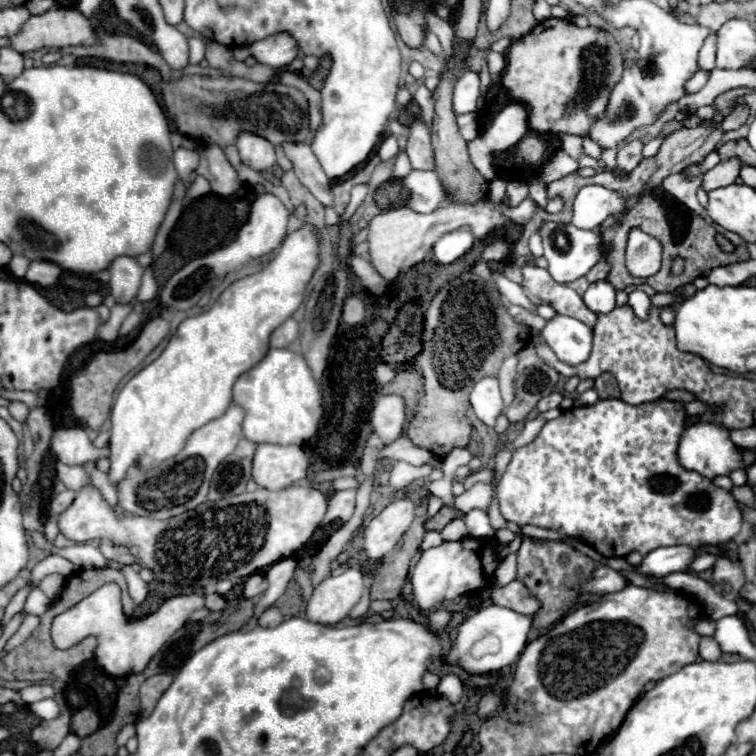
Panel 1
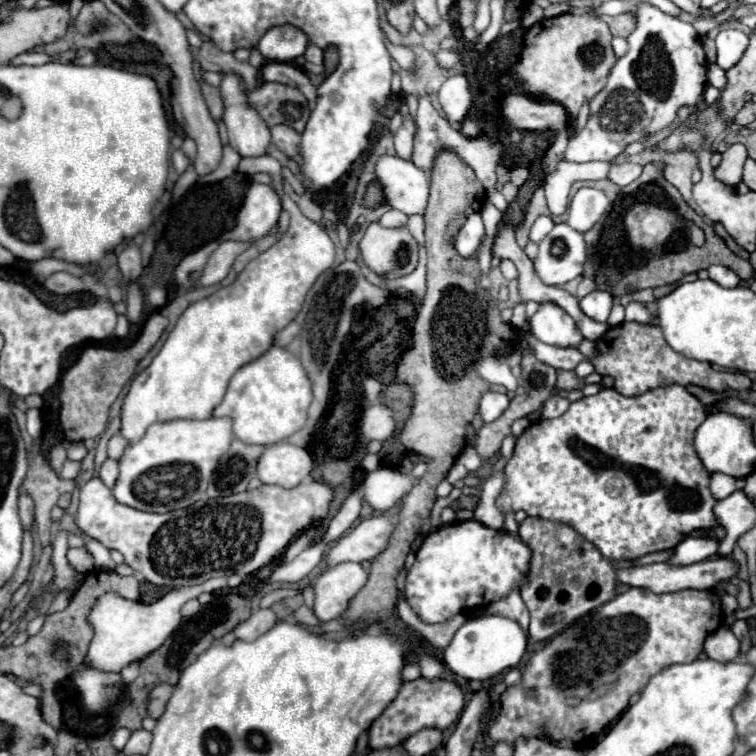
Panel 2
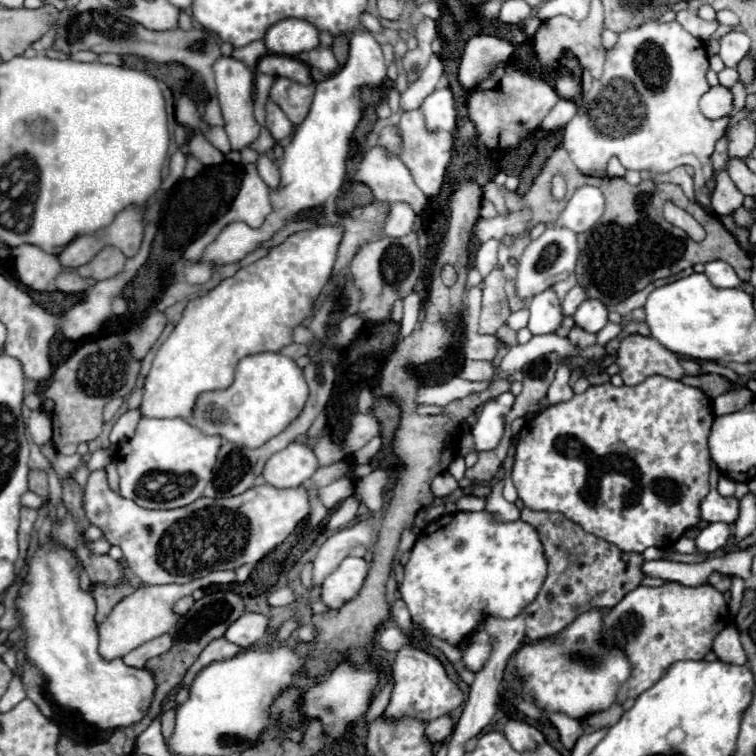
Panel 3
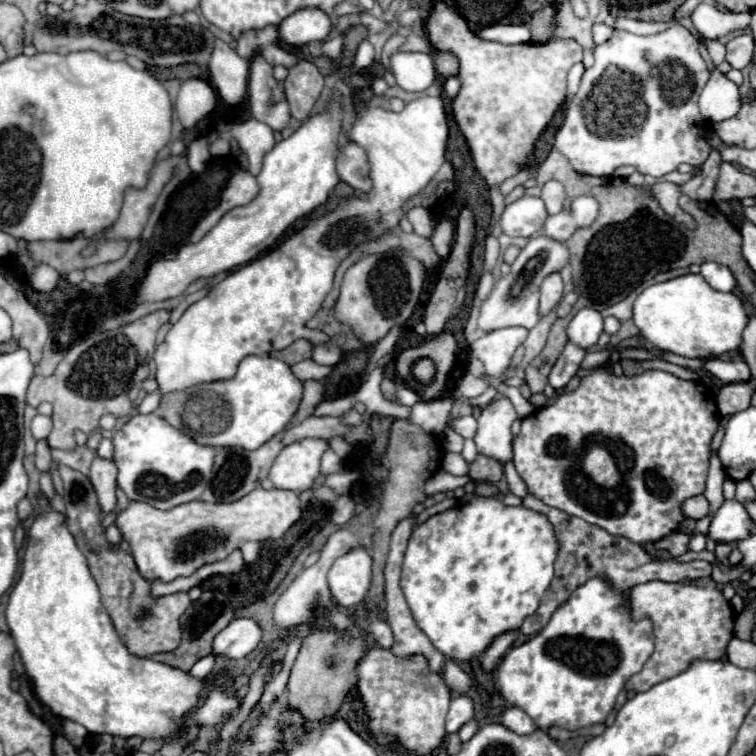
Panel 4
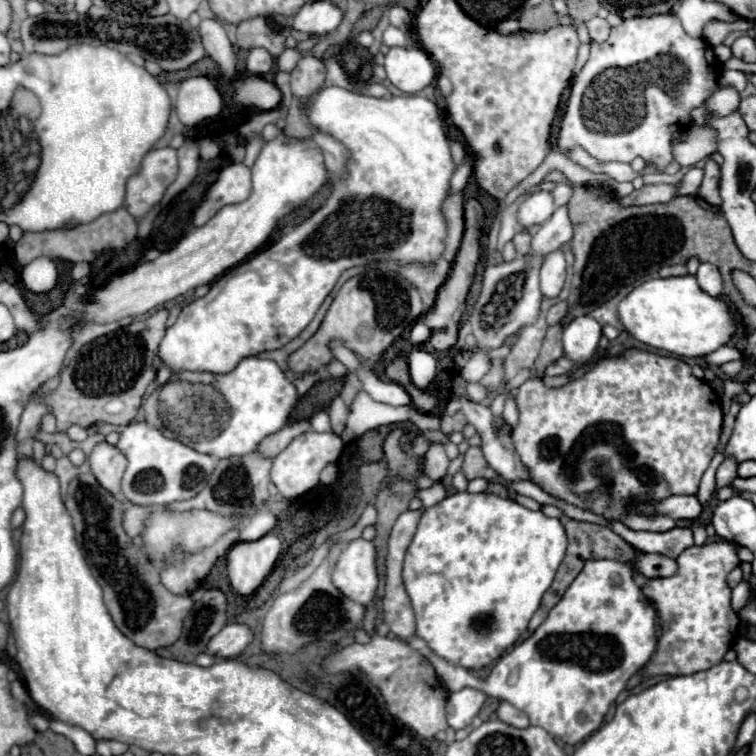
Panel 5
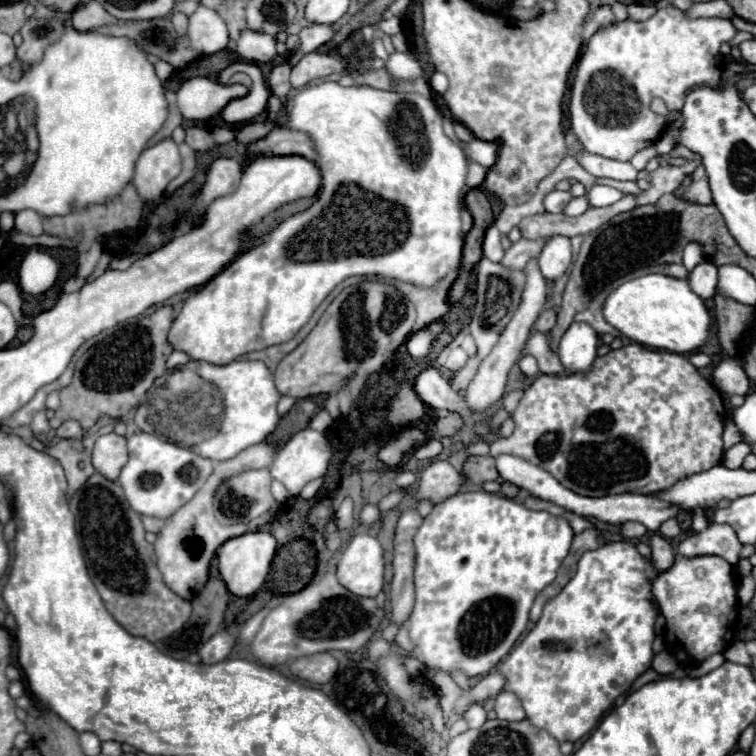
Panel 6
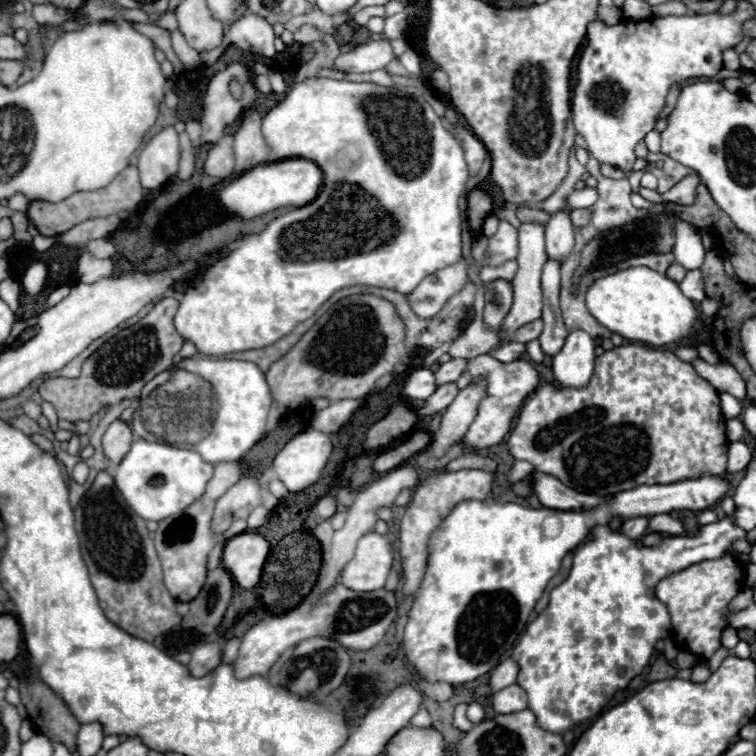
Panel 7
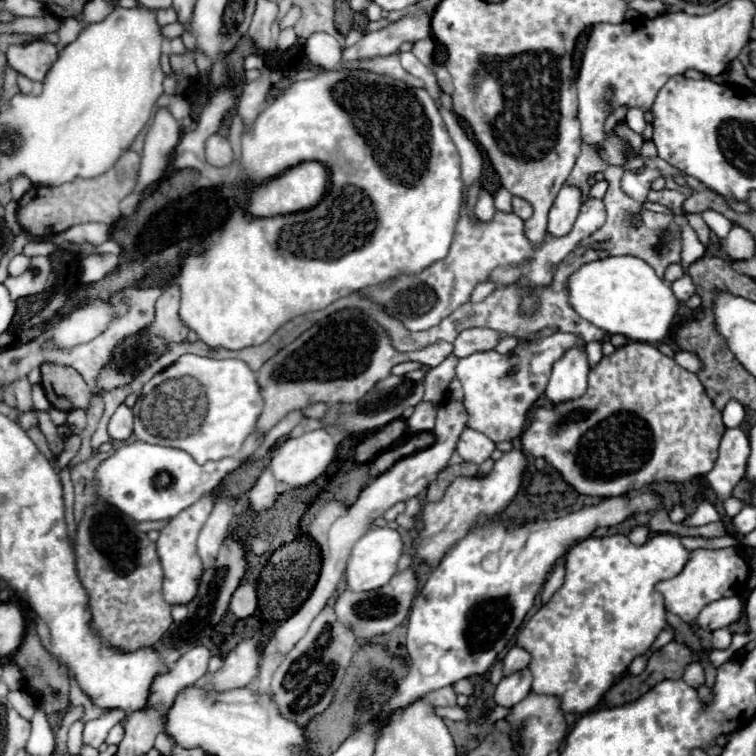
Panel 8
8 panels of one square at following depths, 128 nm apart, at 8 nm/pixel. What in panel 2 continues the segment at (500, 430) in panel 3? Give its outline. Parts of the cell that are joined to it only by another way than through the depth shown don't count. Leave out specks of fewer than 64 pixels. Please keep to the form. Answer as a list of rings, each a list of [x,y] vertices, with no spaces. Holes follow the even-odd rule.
[[[486,392],[480,400],[480,418],[484,420],[484,424],[490,424],[494,422],[496,418],[502,416],[502,412],[508,408],[510,404],[510,398],[506,394],[500,394],[500,392]]]

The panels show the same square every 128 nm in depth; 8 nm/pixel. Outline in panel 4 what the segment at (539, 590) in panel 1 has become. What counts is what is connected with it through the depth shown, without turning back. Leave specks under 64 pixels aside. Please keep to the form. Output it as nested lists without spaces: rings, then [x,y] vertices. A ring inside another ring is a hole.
[[[528,494],[524,498],[524,506],[530,508],[530,510],[536,510],[540,514],[546,514],[548,520],[554,524],[556,538],[560,542],[560,552],[558,552],[558,558],[556,558],[556,576],[554,576],[550,588],[544,592],[540,608],[532,616],[528,616],[522,624],[522,628],[520,628],[520,632],[526,634],[526,636],[540,632],[548,624],[554,610],[560,604],[564,604],[568,600],[568,596],[592,576],[602,576],[602,578],[610,580],[614,584],[614,588],[628,592],[632,586],[642,584],[642,582],[650,582],[650,580],[682,582],[682,580],[694,580],[694,578],[702,578],[702,576],[712,574],[710,562],[694,560],[694,562],[688,562],[688,564],[680,564],[676,560],[654,558],[640,544],[634,544],[632,540],[626,540],[624,536],[610,536],[610,532],[606,532],[598,526],[586,524],[584,520],[578,520],[576,516],[570,516],[570,514],[558,510],[558,508],[550,508],[550,506],[542,504],[542,500],[534,498],[532,494]],[[592,528],[594,528],[594,534],[592,534]]]

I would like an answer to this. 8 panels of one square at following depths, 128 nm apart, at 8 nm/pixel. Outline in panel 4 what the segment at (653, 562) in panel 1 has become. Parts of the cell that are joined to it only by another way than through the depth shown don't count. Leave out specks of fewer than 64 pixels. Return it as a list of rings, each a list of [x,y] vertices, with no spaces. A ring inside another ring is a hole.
[[[724,500],[712,518],[708,536],[714,542],[736,542],[748,538],[752,532],[752,520],[738,500]]]

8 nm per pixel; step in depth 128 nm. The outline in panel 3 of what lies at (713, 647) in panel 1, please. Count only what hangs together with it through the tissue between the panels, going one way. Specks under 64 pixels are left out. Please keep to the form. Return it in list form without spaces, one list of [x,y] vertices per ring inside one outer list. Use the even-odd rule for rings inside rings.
[[[726,626],[714,640],[714,652],[718,660],[728,664],[746,664],[746,652],[740,644],[738,630],[734,626]]]

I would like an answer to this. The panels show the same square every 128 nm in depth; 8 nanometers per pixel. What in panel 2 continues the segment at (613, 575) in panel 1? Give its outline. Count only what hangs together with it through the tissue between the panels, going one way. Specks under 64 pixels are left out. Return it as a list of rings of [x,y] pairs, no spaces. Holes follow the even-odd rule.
[[[714,556],[714,558],[702,560],[698,564],[688,564],[688,566],[674,566],[674,564],[668,564],[668,562],[648,564],[648,566],[628,566],[628,568],[620,568],[616,578],[622,584],[638,586],[638,588],[646,588],[646,590],[652,590],[656,594],[662,594],[662,592],[678,592],[678,590],[686,590],[686,588],[708,590],[708,588],[714,588],[722,580],[730,580],[736,574],[738,574],[738,564],[734,564],[732,558]]]

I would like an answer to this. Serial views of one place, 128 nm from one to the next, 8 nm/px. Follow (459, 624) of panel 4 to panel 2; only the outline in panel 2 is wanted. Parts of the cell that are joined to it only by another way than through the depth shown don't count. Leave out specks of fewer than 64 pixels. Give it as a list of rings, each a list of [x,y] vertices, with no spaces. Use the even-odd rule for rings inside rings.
[[[456,520],[440,526],[436,532],[430,532],[422,546],[416,552],[416,560],[406,576],[406,600],[412,610],[428,624],[442,624],[452,620],[456,614],[464,610],[472,610],[476,606],[486,606],[494,600],[502,600],[506,592],[520,590],[528,582],[530,576],[530,558],[532,552],[520,536],[514,536],[506,530],[492,530],[478,520]]]

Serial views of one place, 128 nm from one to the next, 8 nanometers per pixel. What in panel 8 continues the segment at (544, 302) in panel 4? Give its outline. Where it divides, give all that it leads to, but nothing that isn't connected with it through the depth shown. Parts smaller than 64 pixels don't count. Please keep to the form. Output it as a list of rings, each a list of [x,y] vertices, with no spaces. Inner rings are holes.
[[[564,184],[548,214],[548,232],[552,236],[566,236],[582,206],[582,192],[574,184]]]

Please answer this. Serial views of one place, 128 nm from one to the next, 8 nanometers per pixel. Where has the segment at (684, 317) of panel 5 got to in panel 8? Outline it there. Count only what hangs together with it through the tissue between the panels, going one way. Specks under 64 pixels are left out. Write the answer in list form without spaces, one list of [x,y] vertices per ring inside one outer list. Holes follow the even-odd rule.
[[[606,256],[582,264],[570,274],[566,288],[570,306],[590,324],[606,330],[608,334],[622,334],[628,340],[652,344],[668,336],[672,318],[680,304],[670,284],[660,280],[650,264],[634,256]]]

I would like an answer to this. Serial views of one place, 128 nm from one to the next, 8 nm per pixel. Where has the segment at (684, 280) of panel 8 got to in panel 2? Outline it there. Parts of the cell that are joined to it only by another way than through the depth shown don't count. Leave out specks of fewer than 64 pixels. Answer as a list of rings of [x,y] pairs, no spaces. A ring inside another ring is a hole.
[[[710,266],[708,268],[708,276],[710,276],[710,280],[718,282],[724,288],[734,288],[740,282],[740,278],[726,266]]]

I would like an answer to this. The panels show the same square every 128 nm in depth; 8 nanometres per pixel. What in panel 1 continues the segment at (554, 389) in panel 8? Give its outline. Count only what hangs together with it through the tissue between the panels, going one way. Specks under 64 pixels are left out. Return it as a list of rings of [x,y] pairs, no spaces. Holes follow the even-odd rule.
[[[600,280],[600,282],[594,282],[590,284],[590,288],[586,290],[584,294],[584,304],[594,312],[594,314],[608,314],[616,308],[614,304],[614,288],[606,282],[606,280]]]

